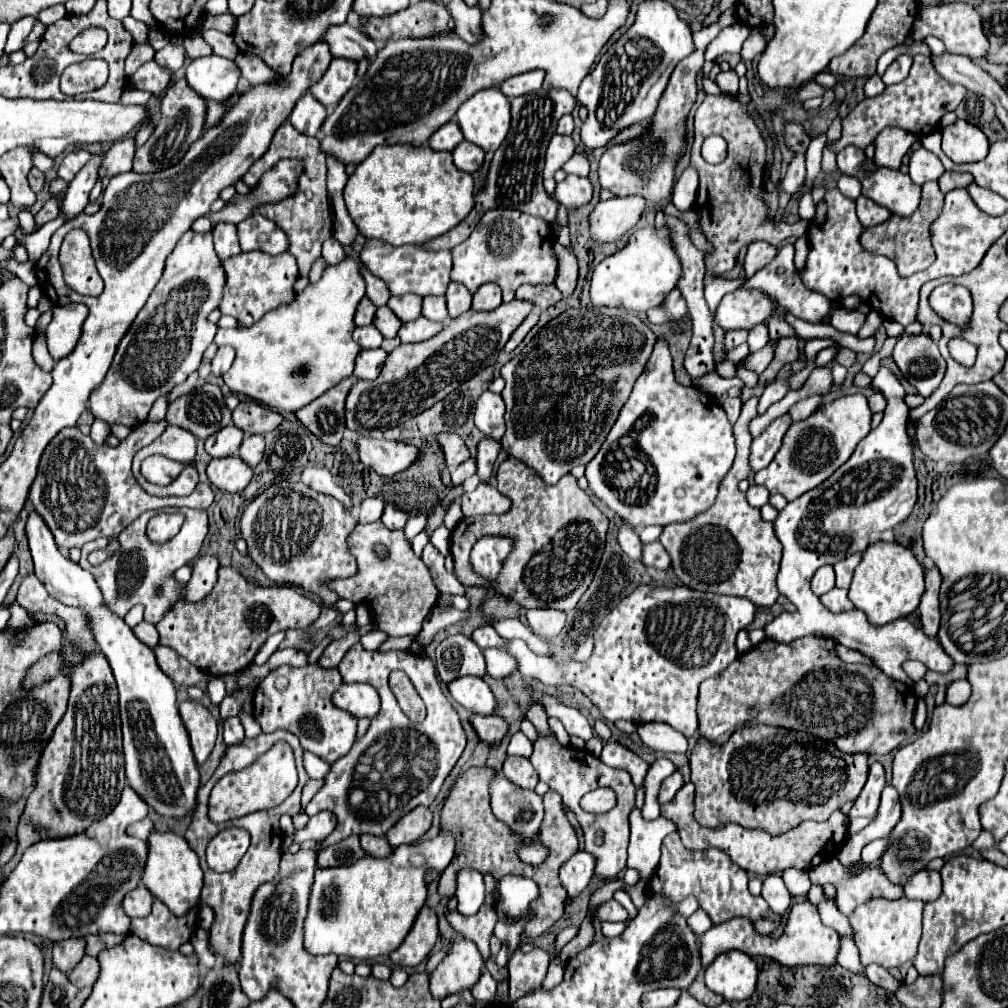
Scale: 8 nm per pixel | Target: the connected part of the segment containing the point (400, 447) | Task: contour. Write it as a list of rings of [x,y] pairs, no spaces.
[[[369,435],[359,437],[355,445],[359,451],[361,463],[375,469],[383,477],[391,477],[399,471],[405,471],[419,457],[419,449],[415,449],[413,445],[373,439]]]

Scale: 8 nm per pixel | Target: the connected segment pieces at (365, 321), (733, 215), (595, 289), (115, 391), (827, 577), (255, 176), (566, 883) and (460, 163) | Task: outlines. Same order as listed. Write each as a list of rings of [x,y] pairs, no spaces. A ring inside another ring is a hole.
[[[363,297],[361,303],[359,303],[359,307],[357,307],[357,313],[355,313],[355,327],[371,325],[375,311],[377,311],[377,307],[371,305],[371,301],[367,297]]]
[[[707,95],[695,113],[695,135],[691,145],[691,167],[695,167],[699,173],[695,207],[701,213],[701,229],[713,245],[713,253],[705,257],[705,267],[719,275],[725,275],[735,267],[741,247],[753,241],[769,241],[777,247],[789,237],[805,237],[809,225],[803,219],[787,225],[767,217],[767,205],[761,201],[765,181],[765,141],[745,109],[747,107],[731,95]],[[709,135],[719,135],[729,145],[729,155],[719,165],[709,165],[701,157],[701,143]]]
[[[641,227],[631,233],[625,247],[605,257],[593,271],[591,279],[591,303],[619,307],[629,311],[647,311],[663,305],[667,295],[677,287],[681,277],[681,261],[671,241],[671,229]]]
[[[187,231],[177,247],[167,257],[167,265],[163,271],[161,281],[153,289],[149,301],[139,311],[135,323],[123,337],[123,341],[117,347],[113,365],[103,381],[103,385],[91,393],[91,411],[95,417],[105,419],[111,425],[135,425],[137,421],[145,421],[145,417],[151,411],[151,405],[157,401],[159,395],[169,393],[175,385],[183,383],[193,371],[197,371],[201,357],[205,349],[213,343],[213,337],[217,333],[217,325],[213,325],[207,317],[213,309],[217,309],[225,285],[225,273],[221,269],[221,261],[213,249],[213,237],[211,233],[199,235],[193,231]]]
[[[825,565],[821,569],[817,569],[813,581],[811,581],[811,589],[817,597],[821,597],[823,593],[831,591],[835,587],[835,573],[833,573],[833,567],[831,565]]]
[[[289,121],[283,123],[273,141],[271,147],[267,149],[267,153],[255,161],[255,165],[247,171],[247,175],[241,179],[249,189],[253,189],[259,179],[263,177],[263,173],[267,173],[273,165],[277,165],[281,159],[301,159],[303,161],[303,173],[299,175],[297,181],[297,191],[293,193],[293,197],[285,197],[279,203],[271,203],[271,205],[259,205],[257,211],[265,217],[269,217],[271,221],[275,221],[287,235],[289,235],[289,253],[297,259],[299,265],[299,273],[301,277],[305,277],[313,265],[315,259],[321,257],[321,243],[325,239],[329,239],[331,233],[331,211],[329,211],[329,201],[327,201],[327,187],[325,187],[325,175],[327,175],[327,167],[325,167],[325,153],[321,151],[319,139],[315,137],[307,137],[303,133],[299,133]]]
[[[579,851],[575,853],[559,871],[561,883],[567,889],[569,897],[577,897],[581,895],[587,885],[593,879],[593,871],[595,871],[595,857],[591,853]]]
[[[461,141],[453,151],[457,169],[461,169],[465,173],[475,173],[483,165],[483,157],[485,157],[485,151],[469,141]]]

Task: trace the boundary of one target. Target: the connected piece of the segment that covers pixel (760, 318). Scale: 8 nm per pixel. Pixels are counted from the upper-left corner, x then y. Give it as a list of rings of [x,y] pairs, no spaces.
[[[737,289],[733,293],[727,293],[721,299],[721,303],[715,311],[715,323],[723,331],[753,329],[755,325],[769,319],[771,309],[773,309],[773,305],[763,291]]]

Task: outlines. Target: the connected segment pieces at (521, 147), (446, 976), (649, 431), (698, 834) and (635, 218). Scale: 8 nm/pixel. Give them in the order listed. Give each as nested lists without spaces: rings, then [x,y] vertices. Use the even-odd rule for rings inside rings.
[[[539,89],[539,93],[527,93],[523,97],[515,97],[511,101],[511,129],[509,129],[503,145],[495,151],[495,157],[493,157],[489,173],[487,173],[485,187],[475,195],[475,207],[455,229],[451,229],[451,233],[445,233],[443,237],[435,237],[435,239],[427,241],[425,247],[431,251],[453,249],[455,245],[463,243],[471,235],[471,231],[475,229],[475,225],[479,223],[479,219],[483,217],[483,213],[487,209],[499,207],[499,209],[517,209],[521,213],[529,213],[529,215],[545,219],[547,223],[557,227],[561,245],[567,251],[573,251],[571,237],[569,237],[569,225],[557,225],[557,205],[553,205],[551,197],[543,189],[543,157],[545,157],[547,145],[549,145],[551,137],[555,135],[559,117],[571,113],[573,109],[575,109],[575,99],[571,93],[567,93],[563,89],[549,89],[549,91]]]
[[[457,939],[431,977],[431,995],[443,999],[461,989],[469,989],[481,975],[483,957],[469,939]]]
[[[657,337],[655,349],[645,365],[643,375],[637,379],[629,401],[623,405],[613,429],[609,431],[601,451],[587,465],[585,477],[589,479],[589,487],[593,493],[613,509],[621,519],[625,519],[631,527],[647,527],[647,525],[669,525],[687,521],[705,509],[709,509],[717,497],[719,481],[727,475],[735,459],[735,439],[731,431],[731,423],[719,403],[717,397],[701,391],[699,387],[683,387],[673,377],[673,365],[669,355],[669,345],[665,337]],[[649,415],[651,421],[643,433],[637,437],[639,449],[647,453],[649,461],[657,469],[657,487],[647,501],[647,505],[627,505],[619,501],[618,492],[607,485],[603,466],[611,445],[619,441],[623,435],[632,431],[639,417]]]
[[[685,783],[683,789],[679,789],[679,793],[673,797],[673,801],[669,801],[667,805],[661,805],[661,815],[665,819],[675,821],[677,831],[681,835],[681,841],[687,849],[709,849],[709,847],[719,847],[721,851],[725,851],[739,867],[743,867],[745,871],[753,871],[755,875],[771,875],[771,873],[781,873],[787,867],[795,867],[795,869],[813,869],[817,863],[821,863],[823,859],[831,857],[833,849],[837,853],[839,847],[843,847],[847,833],[849,833],[849,815],[843,811],[835,811],[831,815],[829,821],[823,823],[815,823],[815,821],[803,821],[801,825],[797,825],[795,829],[789,829],[783,835],[769,835],[763,829],[747,829],[741,827],[737,823],[729,823],[717,829],[707,829],[707,827],[699,827],[699,823],[693,817],[693,799],[695,799],[695,787],[693,783]]]
[[[617,197],[601,201],[591,213],[591,235],[597,243],[613,243],[621,239],[641,219],[645,207],[643,197]]]

